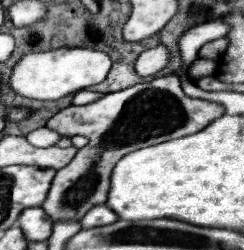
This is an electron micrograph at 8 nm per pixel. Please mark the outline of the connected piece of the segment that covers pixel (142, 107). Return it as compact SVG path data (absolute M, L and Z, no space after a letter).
M176 74L160 76L152 82L142 82L132 88L106 94L86 106L68 106L60 110L48 120L46 126L60 134L82 134L90 142L78 150L76 158L68 166L56 172L50 192L42 204L44 212L52 222L80 222L90 208L106 202L112 168L122 156L144 146L154 146L166 140L200 132L222 114L222 104L186 96Z

